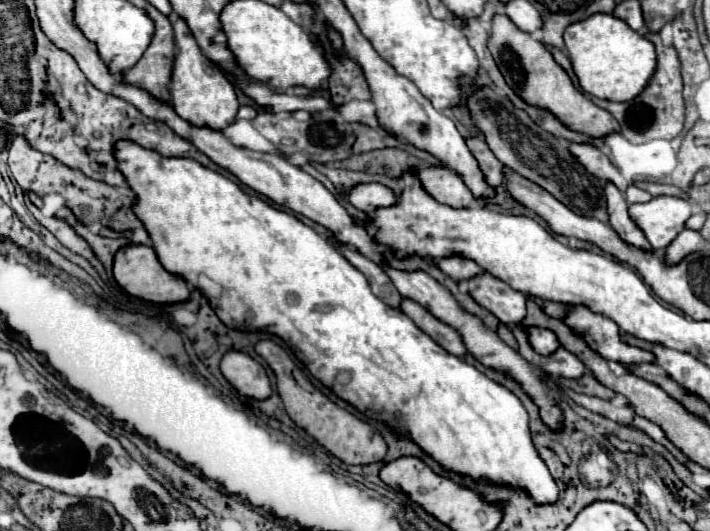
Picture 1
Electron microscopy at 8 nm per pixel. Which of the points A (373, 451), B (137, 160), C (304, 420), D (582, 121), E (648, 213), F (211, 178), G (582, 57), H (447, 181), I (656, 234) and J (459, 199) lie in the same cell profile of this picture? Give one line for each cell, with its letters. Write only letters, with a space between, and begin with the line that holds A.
A C
B F
D
E I
G
H J

